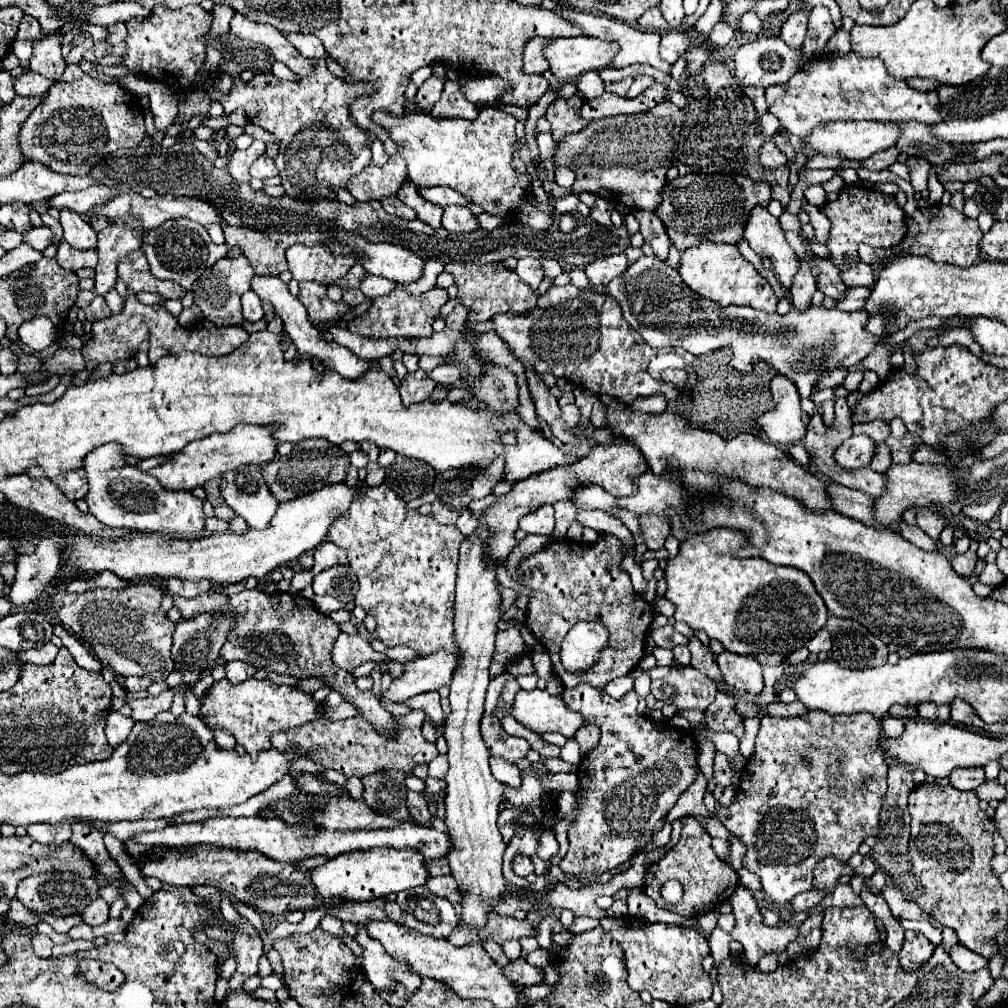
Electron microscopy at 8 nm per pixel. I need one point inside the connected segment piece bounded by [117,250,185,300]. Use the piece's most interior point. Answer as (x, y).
(134, 271)

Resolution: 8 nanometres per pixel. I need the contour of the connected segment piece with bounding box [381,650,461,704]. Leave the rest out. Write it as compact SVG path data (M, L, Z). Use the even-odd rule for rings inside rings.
M433 652L429 656L419 656L413 662L405 664L405 674L399 680L393 680L389 690L381 692L381 698L387 702L401 704L407 698L439 690L441 686L449 686L459 666L459 652Z

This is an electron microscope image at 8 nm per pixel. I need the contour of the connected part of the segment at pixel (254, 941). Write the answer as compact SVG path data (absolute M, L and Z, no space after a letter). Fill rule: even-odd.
M219 924L207 926L203 930L209 938L225 942L229 946L229 952L237 960L237 970L229 980L229 988L241 988L243 982L257 974L257 962L263 954L263 942L259 936L249 936L239 930L225 930Z

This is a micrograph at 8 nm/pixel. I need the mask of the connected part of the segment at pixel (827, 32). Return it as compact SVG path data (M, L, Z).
M815 6L809 14L809 30L807 30L807 38L803 42L803 52L807 56L817 56L819 52L823 52L827 40L835 34L835 30L837 28L831 22L829 8Z

